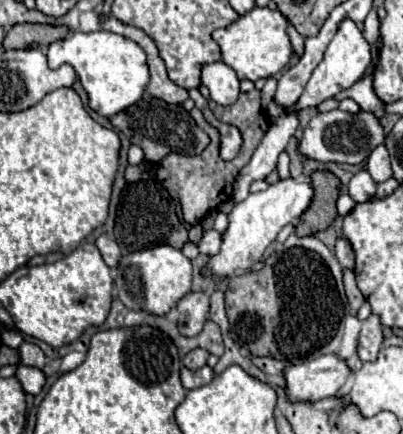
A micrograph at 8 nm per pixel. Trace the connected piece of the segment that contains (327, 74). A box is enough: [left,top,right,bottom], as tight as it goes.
[268,20,370,117]

